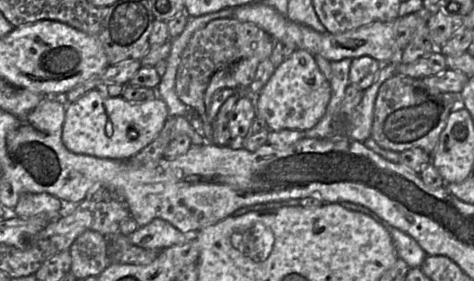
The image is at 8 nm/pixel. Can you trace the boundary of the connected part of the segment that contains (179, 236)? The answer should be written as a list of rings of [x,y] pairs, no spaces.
[[[155,218],[147,225],[138,227],[128,238],[131,243],[141,248],[161,251],[186,243],[196,237],[195,233],[183,233],[168,221]]]

